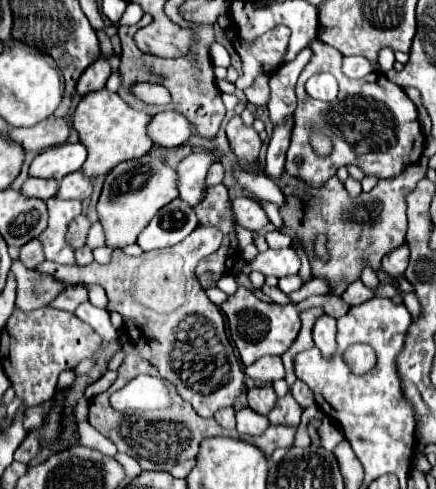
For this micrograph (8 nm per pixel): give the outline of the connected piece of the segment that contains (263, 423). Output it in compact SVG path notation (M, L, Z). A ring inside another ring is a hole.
M242 408L236 412L236 422L238 422L238 434L242 436L262 436L266 432L266 428L270 426L268 418L250 410L250 408Z

